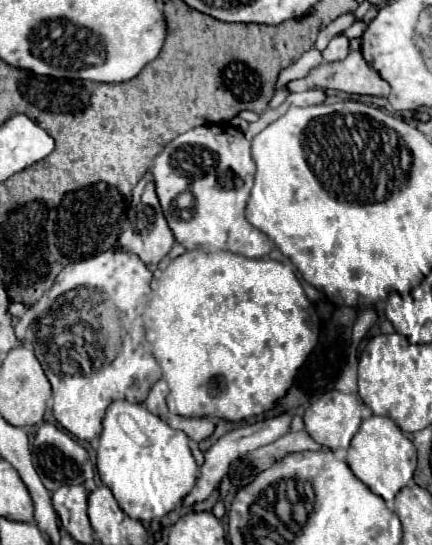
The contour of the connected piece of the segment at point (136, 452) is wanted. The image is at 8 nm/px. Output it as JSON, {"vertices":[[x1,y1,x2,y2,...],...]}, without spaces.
{"vertices":[[117,400,107,408,97,448,97,470,111,488,121,510,137,520,155,520,171,512,195,486,197,464,189,450,189,438,169,428,143,404]]}

